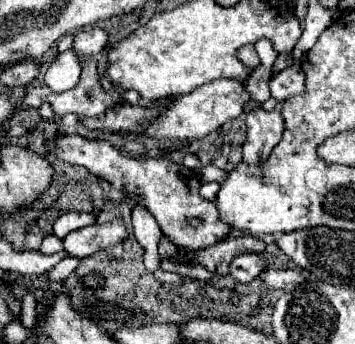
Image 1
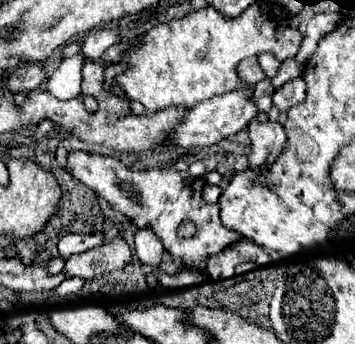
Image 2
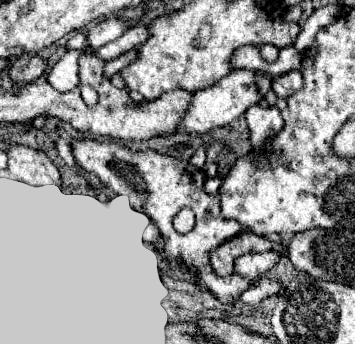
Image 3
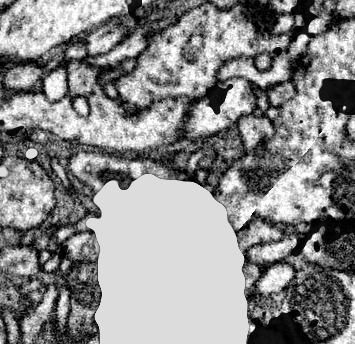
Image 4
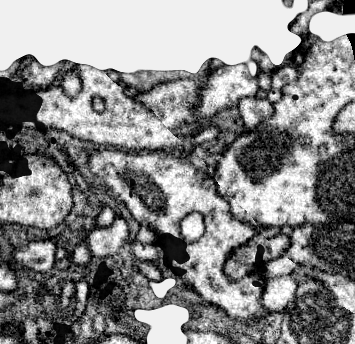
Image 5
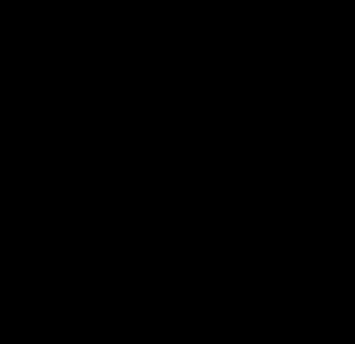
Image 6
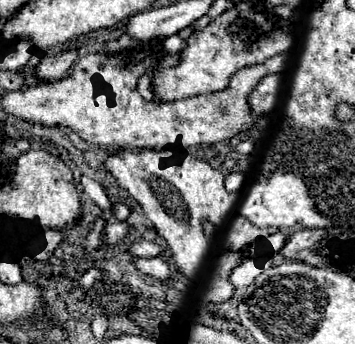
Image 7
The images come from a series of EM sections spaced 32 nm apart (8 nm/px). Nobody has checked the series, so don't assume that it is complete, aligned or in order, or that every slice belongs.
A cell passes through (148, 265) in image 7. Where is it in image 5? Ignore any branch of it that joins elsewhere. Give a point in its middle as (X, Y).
(149, 269)

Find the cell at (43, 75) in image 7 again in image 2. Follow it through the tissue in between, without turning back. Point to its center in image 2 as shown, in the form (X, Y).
(27, 78)

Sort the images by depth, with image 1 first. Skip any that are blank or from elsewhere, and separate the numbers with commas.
1, 2, 3, 4, 5, 7

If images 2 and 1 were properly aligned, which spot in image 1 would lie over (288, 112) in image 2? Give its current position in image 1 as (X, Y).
(286, 100)

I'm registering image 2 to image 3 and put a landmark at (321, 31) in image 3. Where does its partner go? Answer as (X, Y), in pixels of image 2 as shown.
(322, 38)

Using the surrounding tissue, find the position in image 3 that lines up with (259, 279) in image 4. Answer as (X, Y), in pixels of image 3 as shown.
(251, 289)

